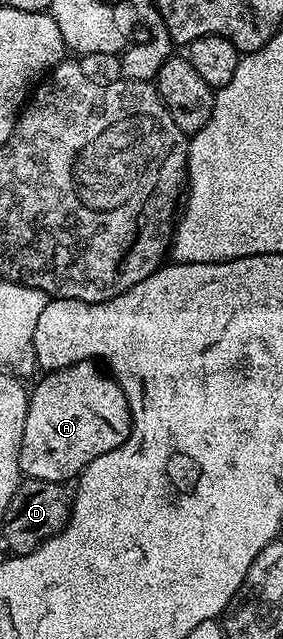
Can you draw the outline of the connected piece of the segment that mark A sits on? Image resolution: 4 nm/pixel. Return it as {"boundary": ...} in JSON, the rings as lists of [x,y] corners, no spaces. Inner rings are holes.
{"boundary":[[[88,358],[68,362],[65,368],[49,371],[45,375],[49,376],[31,389],[20,447],[20,471],[27,479],[55,484],[75,481],[94,458],[122,446],[131,434],[126,394],[107,371],[99,372],[92,364]]]}

